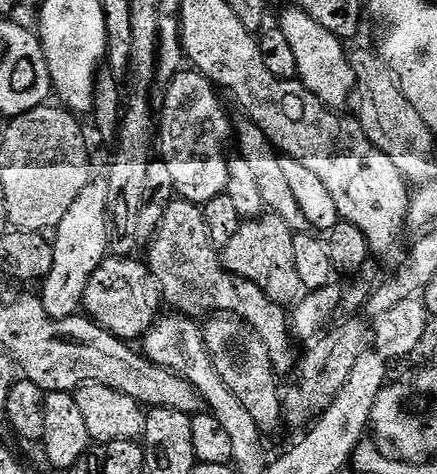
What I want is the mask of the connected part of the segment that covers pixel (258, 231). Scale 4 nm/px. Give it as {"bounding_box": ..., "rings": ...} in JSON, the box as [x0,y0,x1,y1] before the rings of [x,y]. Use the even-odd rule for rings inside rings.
{"bounding_box":[222,212,305,308],"rings":[[[271,212],[251,220],[241,221],[238,236],[230,240],[230,244],[222,247],[222,265],[238,278],[250,280],[262,292],[271,295],[272,266],[276,266],[276,294],[274,301],[279,306],[288,308],[300,301],[305,293],[302,279],[298,276],[298,268],[294,268],[294,232],[286,223]]]}

